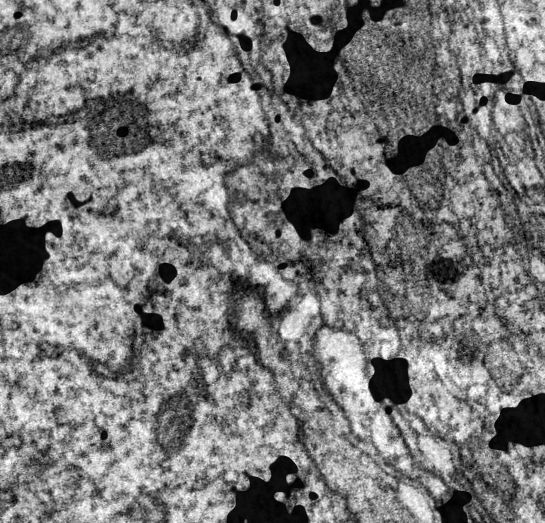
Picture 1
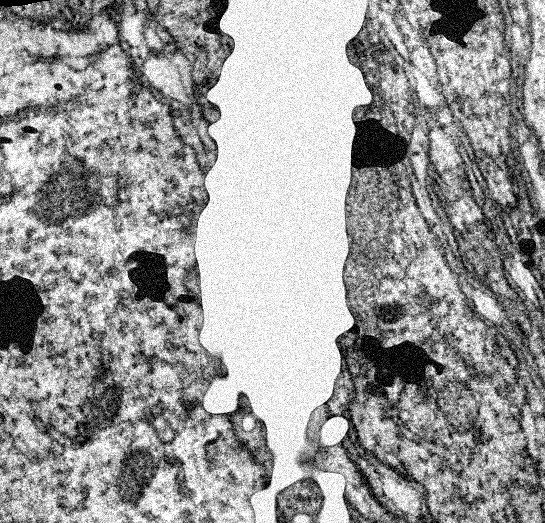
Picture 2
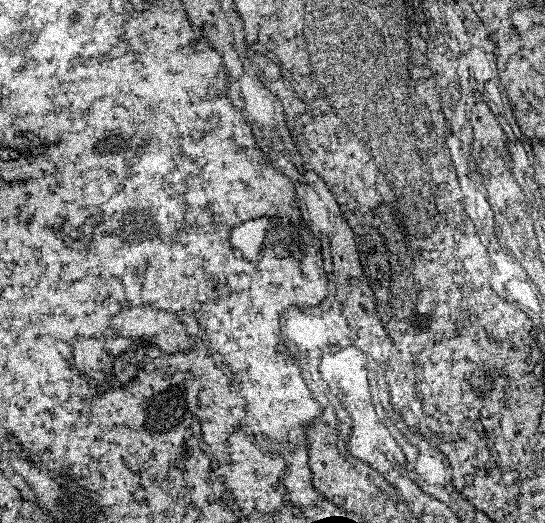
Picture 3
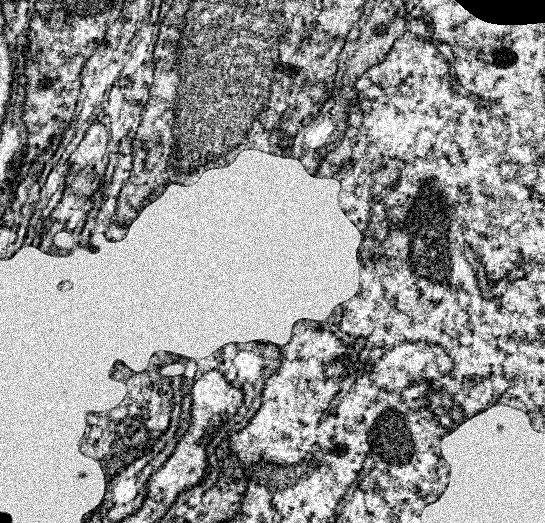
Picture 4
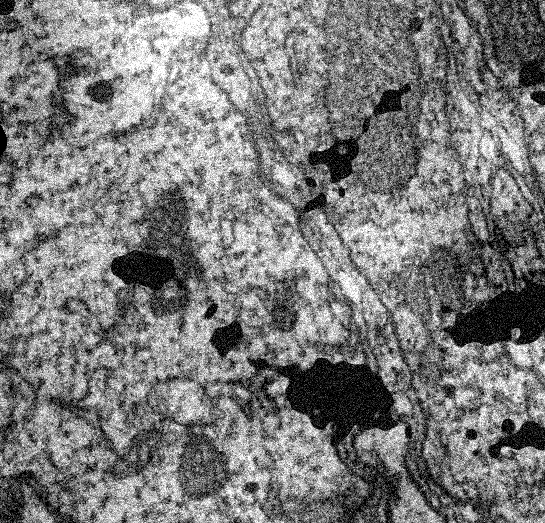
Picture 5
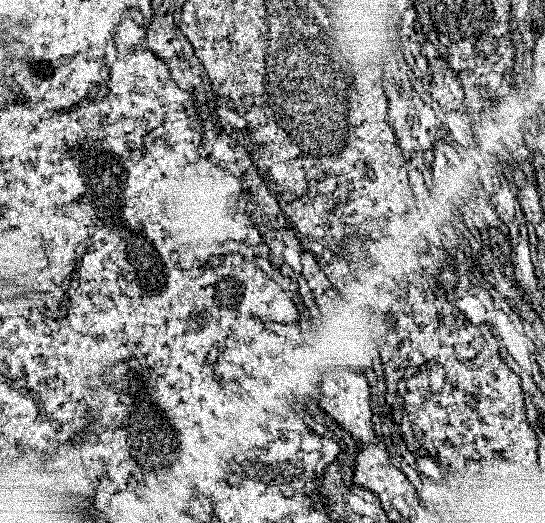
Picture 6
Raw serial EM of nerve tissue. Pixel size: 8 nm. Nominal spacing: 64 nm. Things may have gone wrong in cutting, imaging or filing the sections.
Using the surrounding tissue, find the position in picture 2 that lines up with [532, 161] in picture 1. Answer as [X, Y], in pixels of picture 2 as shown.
[472, 199]

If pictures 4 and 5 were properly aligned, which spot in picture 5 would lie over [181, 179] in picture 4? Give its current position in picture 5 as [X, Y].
[418, 224]

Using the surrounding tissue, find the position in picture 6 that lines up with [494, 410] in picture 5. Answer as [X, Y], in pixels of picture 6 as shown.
[452, 368]

